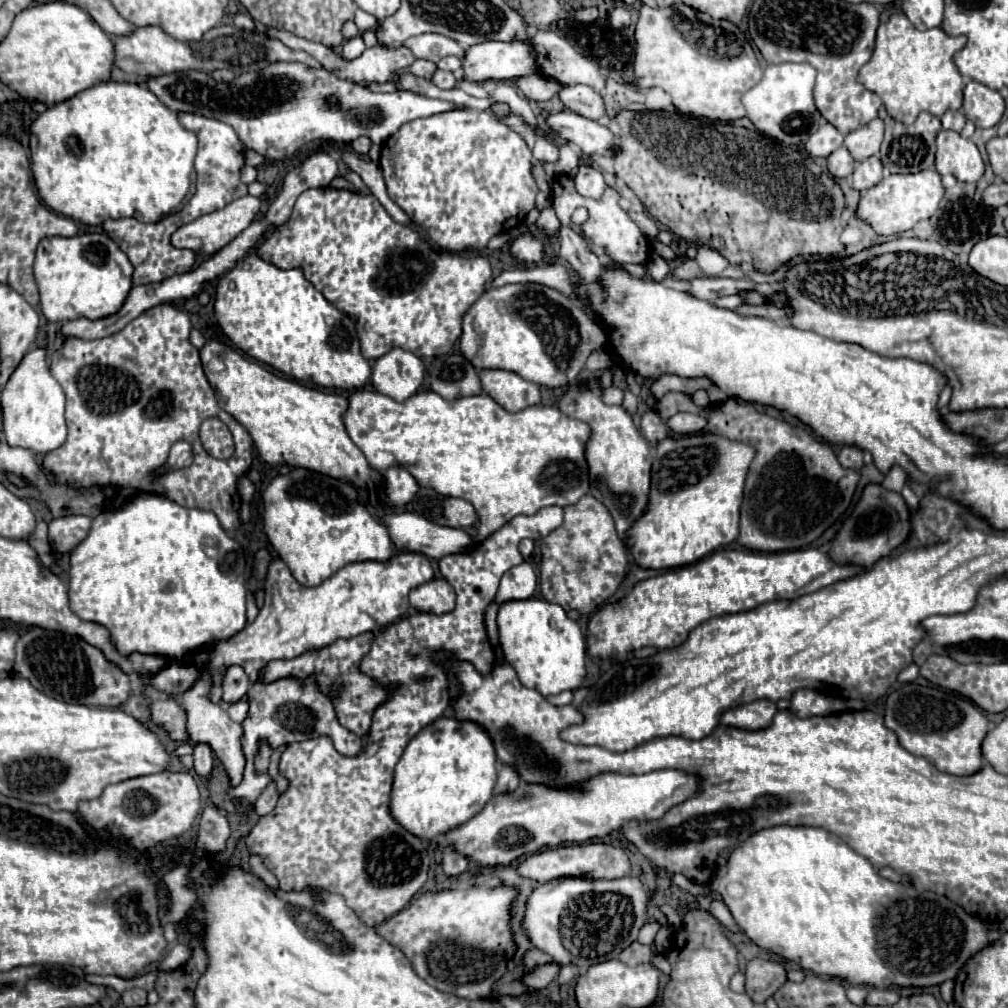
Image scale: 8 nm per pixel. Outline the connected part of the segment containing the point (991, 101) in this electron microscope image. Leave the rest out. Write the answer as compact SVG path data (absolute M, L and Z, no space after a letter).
M969 81L963 91L963 113L975 127L993 127L999 123L1005 111L999 91L989 89L977 81Z

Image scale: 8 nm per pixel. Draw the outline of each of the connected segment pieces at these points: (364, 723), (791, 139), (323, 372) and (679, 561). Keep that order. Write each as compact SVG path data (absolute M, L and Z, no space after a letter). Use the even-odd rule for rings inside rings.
M371 631L361 633L357 637L351 637L351 639L337 639L337 641L333 641L327 647L305 651L303 655L299 655L295 659L271 661L259 671L259 677L261 677L263 683L273 683L275 679L285 679L285 677L293 677L293 679L305 681L307 677L313 675L319 691L333 701L339 723L343 723L343 727L347 727L355 735L363 737L363 735L369 733L371 717L373 717L375 709L387 701L387 691L391 689L391 687L381 685L373 677L369 677L369 675L359 671L359 663L363 659L363 655L367 655L367 651L371 649L373 639L375 639L375 635ZM331 687L339 689L339 693L335 697L331 697Z
M809 63L769 65L763 79L743 95L747 117L753 125L785 145L799 145L817 131L817 107L813 103L813 85L817 71Z
M249 253L239 259L239 263L225 273L217 283L215 297L215 317L225 335L243 349L249 357L269 363L277 371L299 379L311 381L317 387L327 389L347 389L355 391L369 383L371 367L367 359L359 351L359 339L355 335L355 323L349 315L339 311L333 303L329 303L321 291L317 291L303 275L299 267L295 269L279 269L273 263L259 259L257 253Z
M701 435L657 443L647 511L627 531L633 563L643 569L671 569L699 561L739 535L743 485L755 449L721 435Z

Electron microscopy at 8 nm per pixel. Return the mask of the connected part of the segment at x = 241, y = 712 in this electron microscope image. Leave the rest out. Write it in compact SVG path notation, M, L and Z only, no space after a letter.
M241 699L241 701L233 703L233 705L229 705L229 711L227 711L227 713L229 713L229 717L231 717L233 721L241 723L241 721L245 721L247 711L249 711L249 703L247 703L247 699Z

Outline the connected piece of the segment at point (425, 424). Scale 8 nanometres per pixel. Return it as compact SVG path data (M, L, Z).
M355 391L349 395L343 423L375 471L383 473L387 467L399 465L409 469L421 487L435 489L439 495L467 499L481 521L475 537L479 541L501 529L515 515L535 515L547 505L567 507L587 493L585 441L591 429L587 423L567 417L557 407L533 405L519 413L509 413L487 393L447 401L433 391L419 391L411 399L397 403L377 391Z

